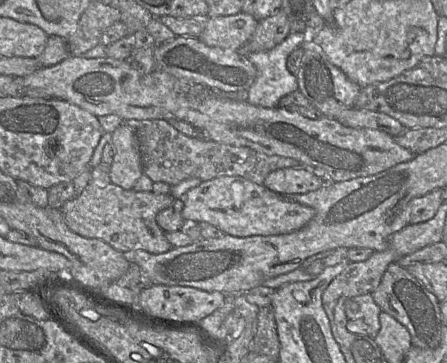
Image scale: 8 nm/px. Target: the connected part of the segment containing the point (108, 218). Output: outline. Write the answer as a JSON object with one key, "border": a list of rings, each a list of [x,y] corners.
{"border":[[[90,181],[81,194],[65,202],[60,211],[67,226],[83,237],[103,240],[123,254],[135,250],[159,254],[173,246],[166,239],[165,231],[157,224],[156,216],[171,206],[174,200],[171,193],[125,190],[112,182],[100,187]]]}

